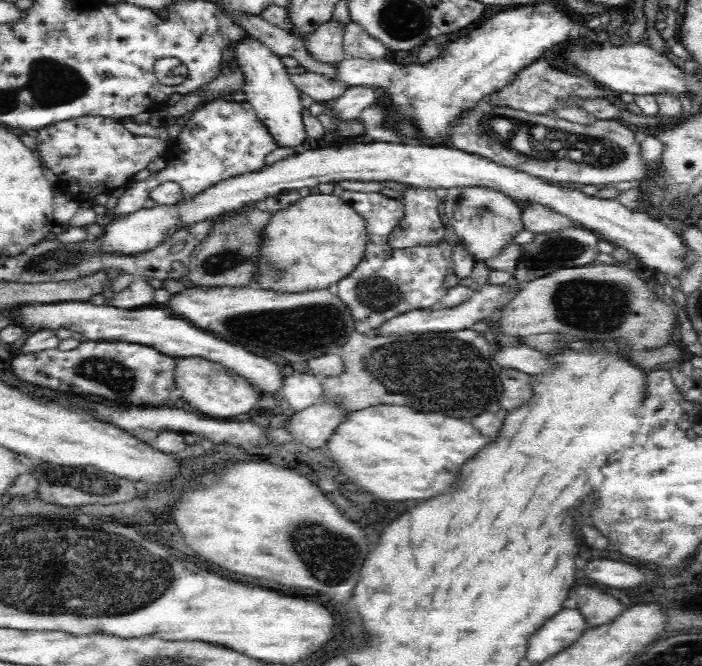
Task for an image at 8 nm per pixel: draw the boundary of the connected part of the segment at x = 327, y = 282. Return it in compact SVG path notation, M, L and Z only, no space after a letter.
M304 192L292 206L275 213L267 226L263 273L256 285L272 290L322 290L352 274L364 258L367 222L339 195Z

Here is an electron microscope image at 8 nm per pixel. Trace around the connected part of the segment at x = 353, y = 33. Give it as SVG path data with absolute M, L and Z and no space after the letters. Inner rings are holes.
M350 22L345 30L343 51L346 58L380 59L391 55L380 41L366 33L357 23Z

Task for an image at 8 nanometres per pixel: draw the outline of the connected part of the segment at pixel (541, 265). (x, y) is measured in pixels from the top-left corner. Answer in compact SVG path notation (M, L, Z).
M574 227L564 232L537 234L533 241L525 244L526 254L520 259L520 266L513 273L518 282L530 282L540 276L550 275L560 268L589 266L598 260L600 238L592 231Z

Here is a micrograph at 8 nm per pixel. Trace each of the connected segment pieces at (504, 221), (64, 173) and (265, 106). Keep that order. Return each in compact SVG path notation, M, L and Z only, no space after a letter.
M451 188L447 190L444 202L448 226L476 262L484 262L488 267L492 266L491 262L499 257L504 249L515 244L514 238L526 228L521 204L492 189Z
M80 117L70 121L58 122L38 131L36 137L41 160L59 179L58 191L79 203L92 201L94 196L111 193L124 182L132 181L134 175L144 169L151 160L164 156L170 140L164 137L132 134L123 128L120 121L102 117Z
M250 37L240 43L237 48L238 63L246 77L246 84L242 91L272 138L272 142L276 143L276 148L304 146L305 142L310 141L303 121L305 108L300 101L300 92L290 80L280 58L276 57L266 45L261 45L257 39Z

